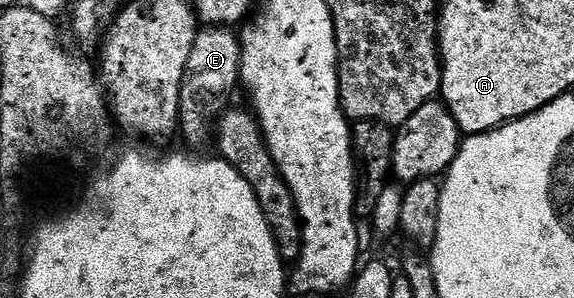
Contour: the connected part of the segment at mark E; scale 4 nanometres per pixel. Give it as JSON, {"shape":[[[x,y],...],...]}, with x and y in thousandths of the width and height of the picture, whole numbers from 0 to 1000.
{"shape":[[[355,94],[343,111],[314,299],[310,436],[334,490],[368,466],[385,383],[399,366],[397,312],[418,275],[418,131],[404,94]]]}

